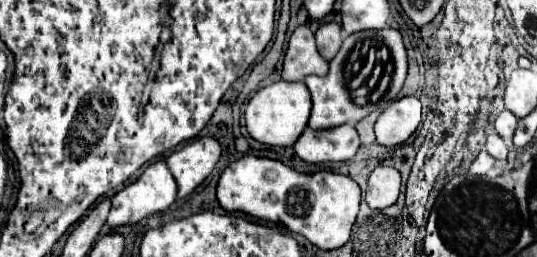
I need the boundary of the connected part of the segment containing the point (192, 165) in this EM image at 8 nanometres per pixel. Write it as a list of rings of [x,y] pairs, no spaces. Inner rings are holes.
[[[204,136],[166,158],[166,164],[178,184],[178,198],[188,196],[208,178],[220,154],[220,142],[210,136]]]

